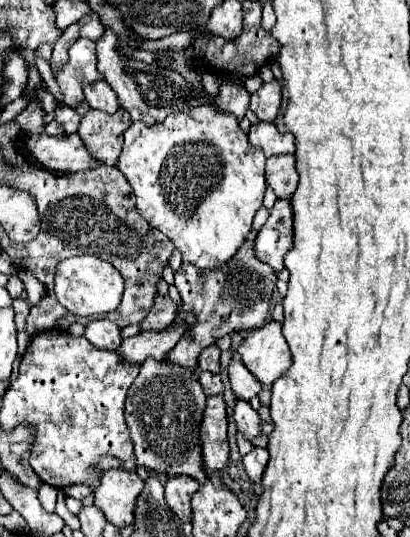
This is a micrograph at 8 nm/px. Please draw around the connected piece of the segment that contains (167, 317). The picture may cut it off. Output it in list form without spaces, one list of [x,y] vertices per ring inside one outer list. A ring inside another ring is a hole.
[[[156,296],[156,302],[152,306],[152,312],[146,316],[146,320],[142,322],[142,330],[164,330],[168,324],[172,324],[172,320],[176,318],[176,304],[172,298],[164,298],[164,296]]]

